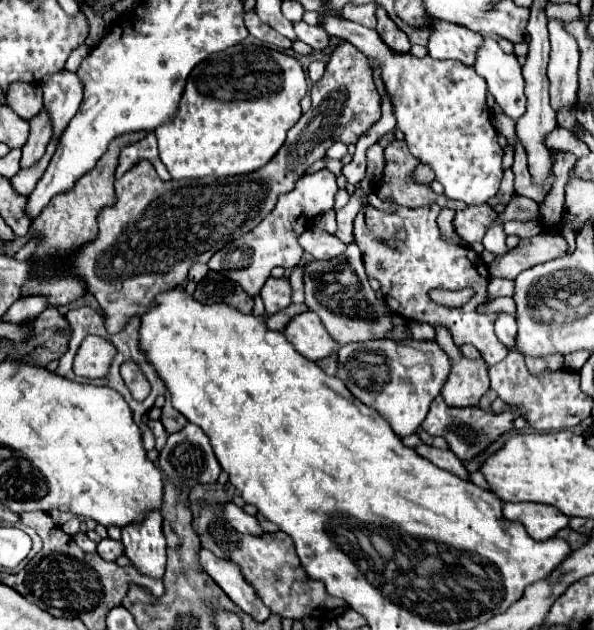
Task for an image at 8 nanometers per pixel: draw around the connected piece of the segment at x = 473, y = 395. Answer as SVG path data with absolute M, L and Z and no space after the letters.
M437 328L437 344L449 354L451 358L451 372L441 388L441 396L449 406L467 408L477 406L481 396L489 390L489 374L487 374L487 362L471 360L461 354L461 350L455 346L453 338L445 328Z

